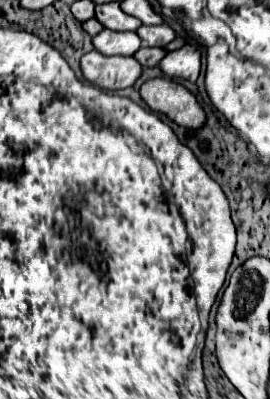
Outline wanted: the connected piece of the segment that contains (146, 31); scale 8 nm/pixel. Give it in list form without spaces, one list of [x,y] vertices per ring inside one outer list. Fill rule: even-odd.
[[[140,26],[136,34],[142,40],[142,46],[160,46],[164,48],[176,38],[176,32],[170,26]]]

